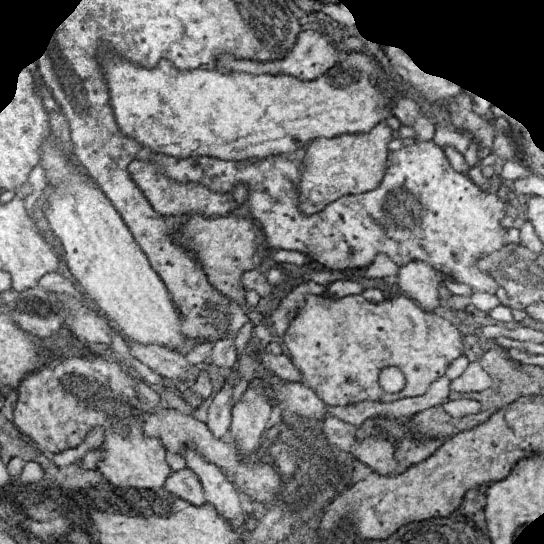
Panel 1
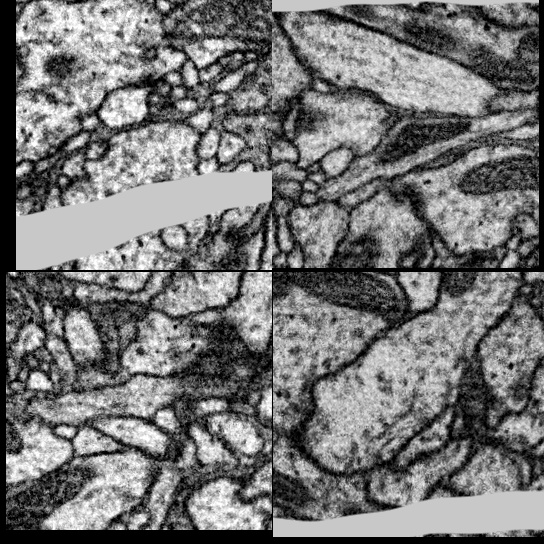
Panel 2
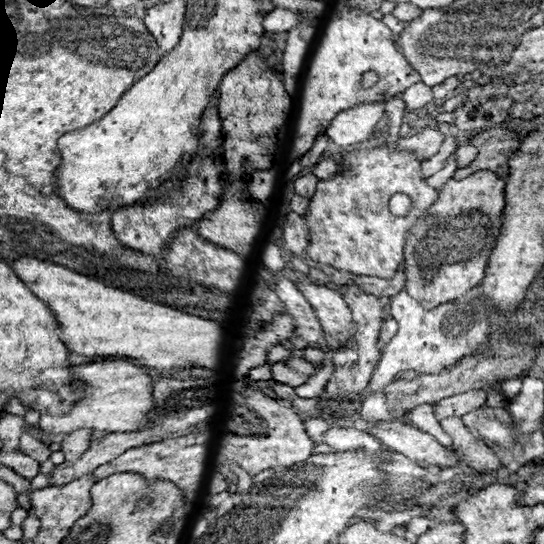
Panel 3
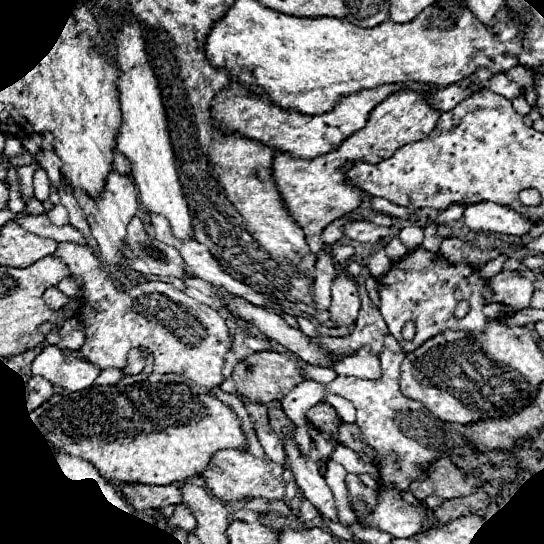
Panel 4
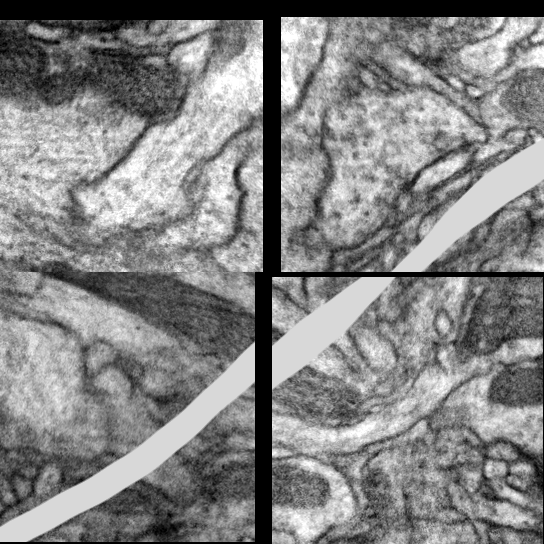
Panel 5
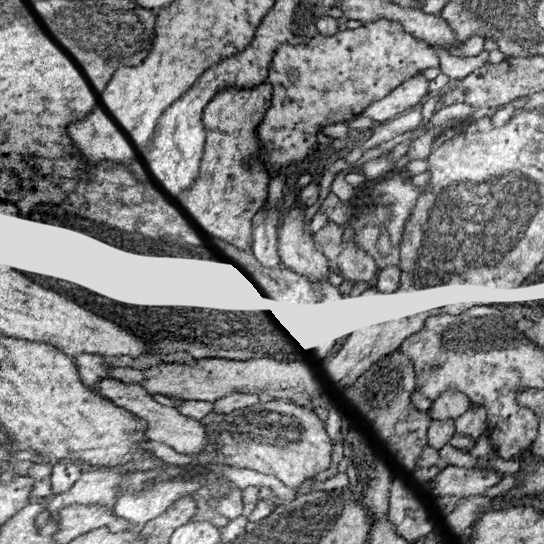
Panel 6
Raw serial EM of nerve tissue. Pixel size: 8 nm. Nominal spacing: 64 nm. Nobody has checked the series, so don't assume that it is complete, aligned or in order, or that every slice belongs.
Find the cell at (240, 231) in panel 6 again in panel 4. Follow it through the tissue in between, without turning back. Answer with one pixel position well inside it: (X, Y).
(401, 119)

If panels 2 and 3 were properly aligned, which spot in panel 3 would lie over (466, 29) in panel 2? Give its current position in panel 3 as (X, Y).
(225, 284)

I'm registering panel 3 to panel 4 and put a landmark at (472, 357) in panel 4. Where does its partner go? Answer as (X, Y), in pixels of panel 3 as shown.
(442, 223)

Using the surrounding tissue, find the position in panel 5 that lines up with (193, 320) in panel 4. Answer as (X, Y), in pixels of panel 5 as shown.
(302, 479)

